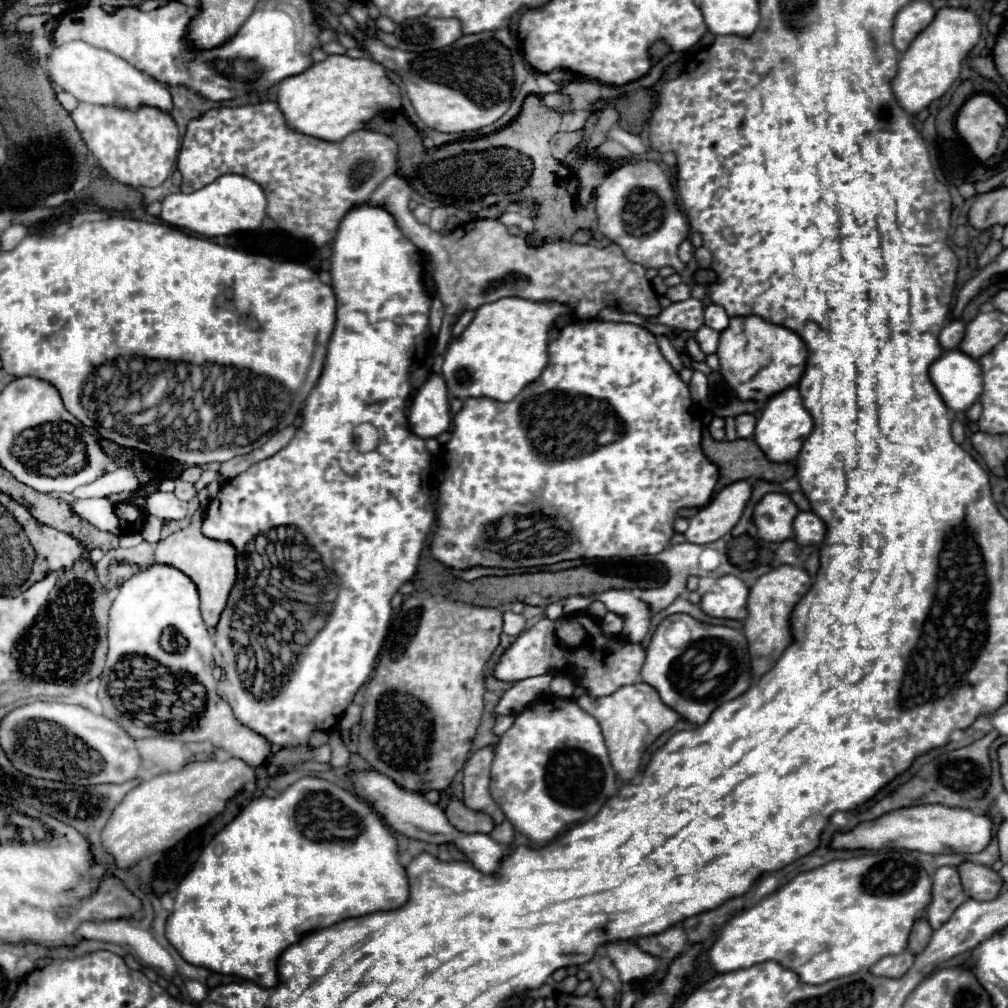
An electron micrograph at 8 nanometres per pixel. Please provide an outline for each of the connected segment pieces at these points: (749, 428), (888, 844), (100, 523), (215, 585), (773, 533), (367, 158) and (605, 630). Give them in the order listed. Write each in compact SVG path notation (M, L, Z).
M740 414L740 416L736 416L738 438L752 438L754 426L756 426L756 418L752 414Z
M928 804L928 806L910 806L888 812L872 822L862 822L850 832L838 832L834 836L832 848L904 848L904 850L918 850L928 854L972 854L982 852L992 840L992 820L986 814L966 810L966 808L952 808L944 804Z
M90 498L90 500L78 500L72 504L72 510L88 520L98 530L108 530L116 536L120 536L118 518L114 514L114 506L108 498Z
M200 506L194 512L192 522L186 530L170 534L166 540L160 540L158 548L154 552L152 564L168 564L168 566L178 568L182 574L186 574L198 588L200 614L202 614L204 622L208 626L216 626L218 618L220 618L220 612L224 610L224 606L228 602L228 592L232 590L232 584L236 580L236 550L232 548L232 544L224 544L224 542L218 542L218 540L208 540L200 532L202 516L204 516L204 508Z
M770 492L756 506L752 522L758 528L758 538L764 542L784 542L794 536L792 522L798 514L798 506L788 494Z
M260 102L240 108L214 108L188 124L178 154L178 170L182 172L182 192L194 192L224 174L240 174L254 180L266 194L266 214L278 224L278 230L296 238L306 238L314 246L334 240L342 218L356 206L368 202L374 188L396 172L396 142L380 132L356 130L342 142L324 142L294 132L286 126L276 102Z
M608 612L606 618L602 618L602 622L600 622L600 630L604 636L618 636L622 632L620 616L612 616L612 612Z

